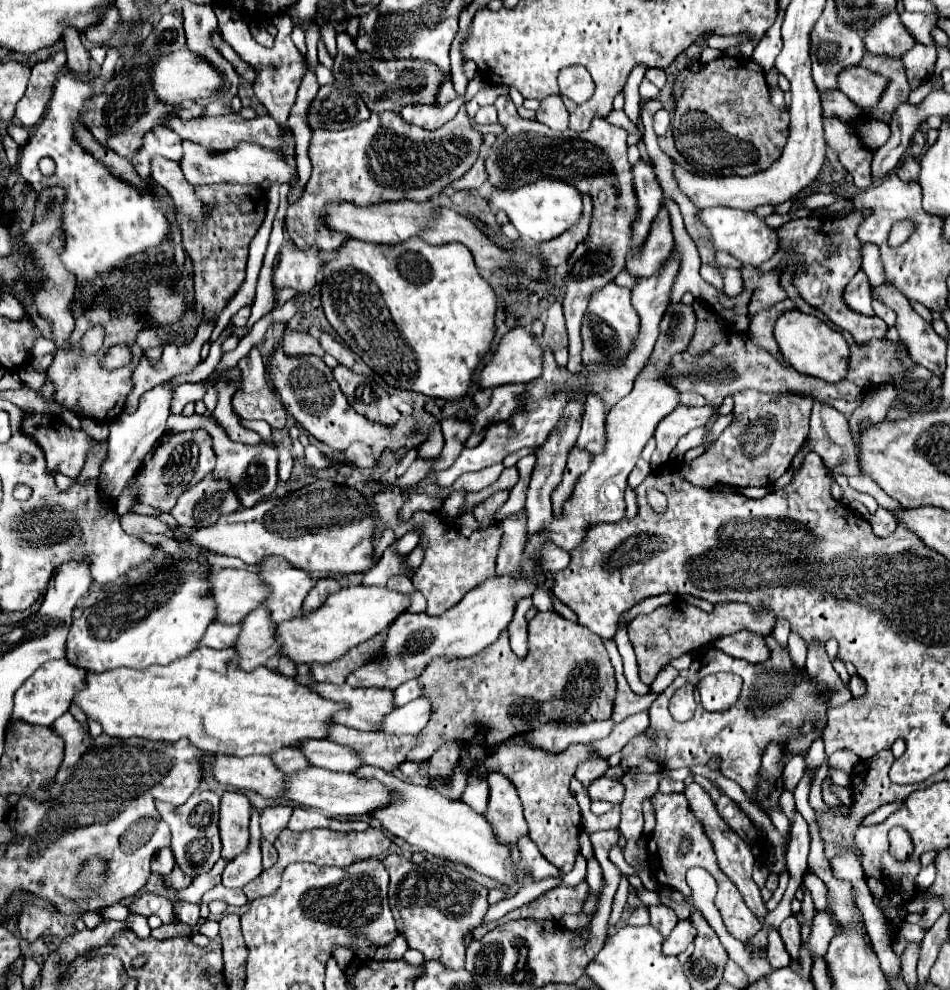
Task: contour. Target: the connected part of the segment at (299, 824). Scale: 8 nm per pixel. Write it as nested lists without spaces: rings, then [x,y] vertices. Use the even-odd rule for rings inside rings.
[[[295,808],[293,816],[289,820],[289,830],[293,832],[301,832],[301,830],[311,830],[311,828],[331,828],[331,830],[365,830],[369,824],[363,820],[349,820],[349,822],[341,822],[335,818],[327,818],[323,814],[317,812],[305,812],[303,808]]]

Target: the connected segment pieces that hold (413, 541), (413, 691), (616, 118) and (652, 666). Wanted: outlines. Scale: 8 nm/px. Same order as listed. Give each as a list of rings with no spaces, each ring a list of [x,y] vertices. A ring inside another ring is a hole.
[[[409,532],[409,534],[405,534],[401,540],[395,540],[395,542],[391,544],[391,548],[395,548],[395,552],[397,552],[399,556],[405,556],[405,554],[409,554],[409,552],[417,546],[417,542],[419,542],[419,534],[417,534],[417,532]]]
[[[415,678],[393,690],[393,702],[395,702],[395,706],[407,704],[407,702],[419,698],[419,696],[421,696],[421,690],[419,690],[419,684],[417,684]]]
[[[612,110],[607,116],[607,121],[611,124],[621,126],[629,134],[635,134],[639,136],[639,148],[643,148],[643,138],[641,138],[641,131],[637,125],[633,124],[623,110]]]
[[[683,602],[681,608],[677,604],[667,604],[667,606],[659,606],[651,614],[643,614],[643,616],[633,618],[633,622],[627,628],[627,634],[629,634],[629,640],[631,640],[633,650],[637,654],[641,682],[653,682],[655,676],[673,658],[679,658],[681,654],[689,654],[693,650],[699,650],[699,648],[711,644],[713,640],[727,636],[727,634],[735,634],[739,630],[753,630],[753,632],[761,632],[761,634],[771,634],[773,624],[775,622],[771,616],[763,614],[763,618],[759,618],[759,616],[755,618],[751,606],[747,606],[747,604],[729,602],[729,604],[715,606],[711,614],[707,614],[701,608]]]

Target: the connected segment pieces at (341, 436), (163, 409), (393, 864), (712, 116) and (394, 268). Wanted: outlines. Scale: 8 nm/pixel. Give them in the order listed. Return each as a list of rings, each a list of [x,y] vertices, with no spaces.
[[[277,346],[275,352],[269,356],[267,374],[287,410],[287,414],[293,416],[295,422],[299,422],[311,436],[329,444],[333,450],[343,452],[353,442],[395,450],[395,448],[403,446],[407,442],[407,438],[415,432],[415,420],[411,416],[401,418],[401,422],[393,430],[387,430],[381,424],[379,426],[371,424],[365,416],[351,410],[345,394],[341,392],[337,380],[333,378],[333,370],[319,356],[289,358],[281,350],[281,346]]]
[[[163,382],[151,390],[147,390],[141,400],[139,400],[139,408],[133,414],[123,412],[121,416],[117,416],[111,424],[109,424],[109,454],[107,460],[101,466],[101,476],[99,476],[99,488],[101,488],[101,496],[109,502],[109,500],[117,500],[119,492],[125,488],[125,484],[137,474],[137,470],[141,468],[143,458],[147,456],[147,452],[155,446],[155,442],[165,434],[167,430],[167,418],[171,414],[171,402],[175,396],[175,386],[171,382]]]
[[[389,854],[383,858],[383,864],[391,876],[391,912],[409,948],[423,952],[427,960],[441,960],[453,970],[461,968],[465,964],[465,936],[483,922],[489,908],[487,888],[443,862],[425,860],[415,864],[405,856]]]
[[[721,56],[709,64],[703,64],[699,72],[679,72],[675,76],[675,84],[683,88],[683,94],[675,98],[675,112],[671,122],[675,146],[699,174],[753,176],[767,170],[773,162],[777,162],[777,158],[781,158],[789,136],[789,114],[785,108],[779,110],[771,106],[765,72],[753,58]]]
[[[347,238],[341,244],[341,248],[337,250],[337,258],[323,264],[319,286],[321,286],[323,312],[329,320],[329,324],[337,330],[337,334],[343,338],[343,342],[355,354],[359,354],[363,358],[363,362],[373,372],[377,372],[387,384],[401,388],[401,390],[413,390],[413,392],[427,394],[431,398],[445,398],[445,400],[457,400],[457,398],[467,394],[467,388],[471,384],[471,374],[481,364],[483,356],[489,352],[489,346],[491,346],[491,340],[495,334],[493,320],[495,320],[495,310],[497,310],[497,298],[495,298],[493,288],[479,276],[475,262],[473,262],[473,256],[465,246],[461,246],[457,242],[451,242],[445,246],[431,246],[431,244],[425,244],[421,238],[411,238],[411,240],[405,240],[401,244],[387,246],[387,244],[369,244],[369,242]]]

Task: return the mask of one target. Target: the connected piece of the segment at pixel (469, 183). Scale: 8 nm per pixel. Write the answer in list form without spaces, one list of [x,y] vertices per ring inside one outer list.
[[[479,158],[473,164],[473,168],[463,178],[453,182],[451,186],[455,190],[465,190],[465,188],[479,188],[483,182],[487,182],[487,176],[485,176],[485,158]]]

